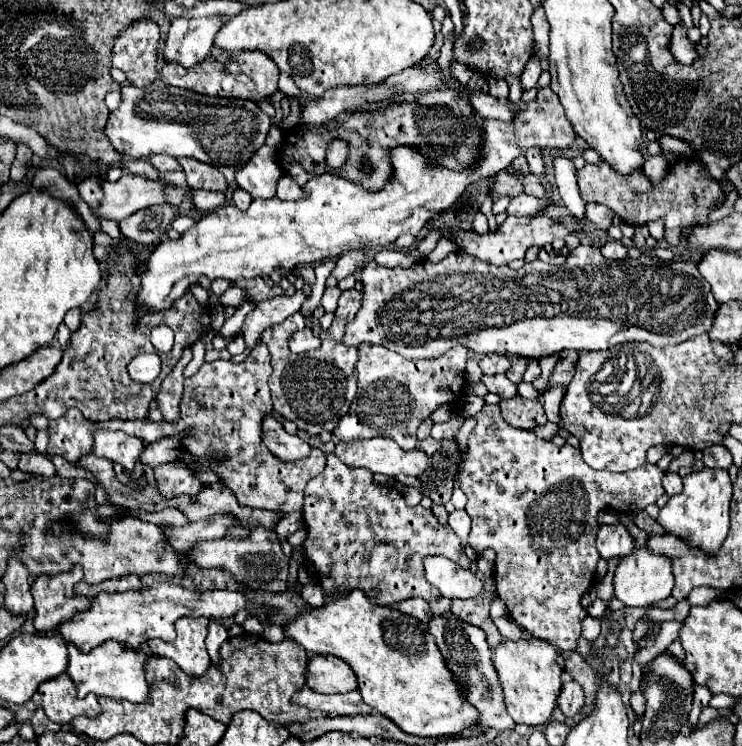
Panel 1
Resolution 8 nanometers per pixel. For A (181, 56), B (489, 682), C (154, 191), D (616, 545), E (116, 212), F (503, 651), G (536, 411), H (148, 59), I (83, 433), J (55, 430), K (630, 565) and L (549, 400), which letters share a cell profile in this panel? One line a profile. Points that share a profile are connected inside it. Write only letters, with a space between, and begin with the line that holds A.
A
B
C E
D
F
G
H
I J
K
L

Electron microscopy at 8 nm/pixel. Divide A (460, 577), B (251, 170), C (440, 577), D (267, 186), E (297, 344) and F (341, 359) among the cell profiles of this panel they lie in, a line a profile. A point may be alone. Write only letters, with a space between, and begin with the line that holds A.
A C
B D
E
F

